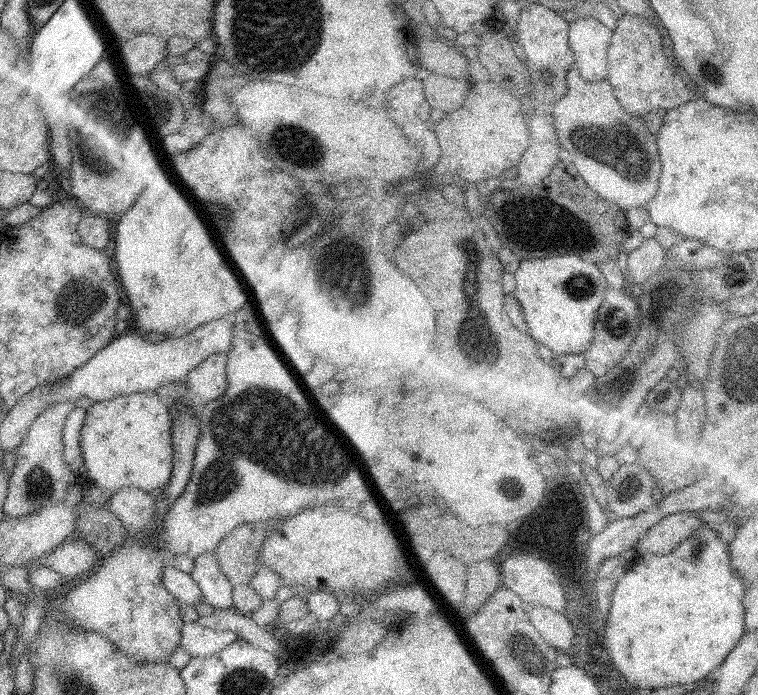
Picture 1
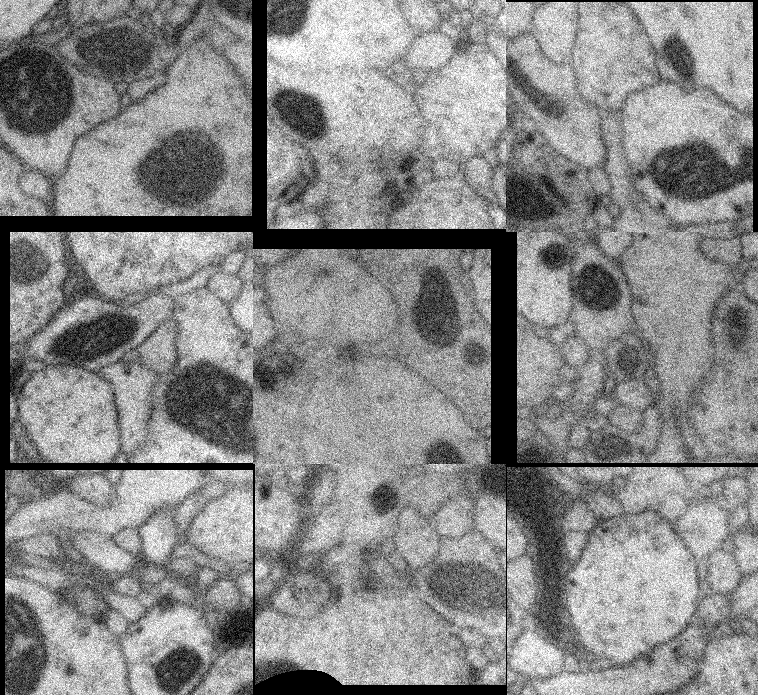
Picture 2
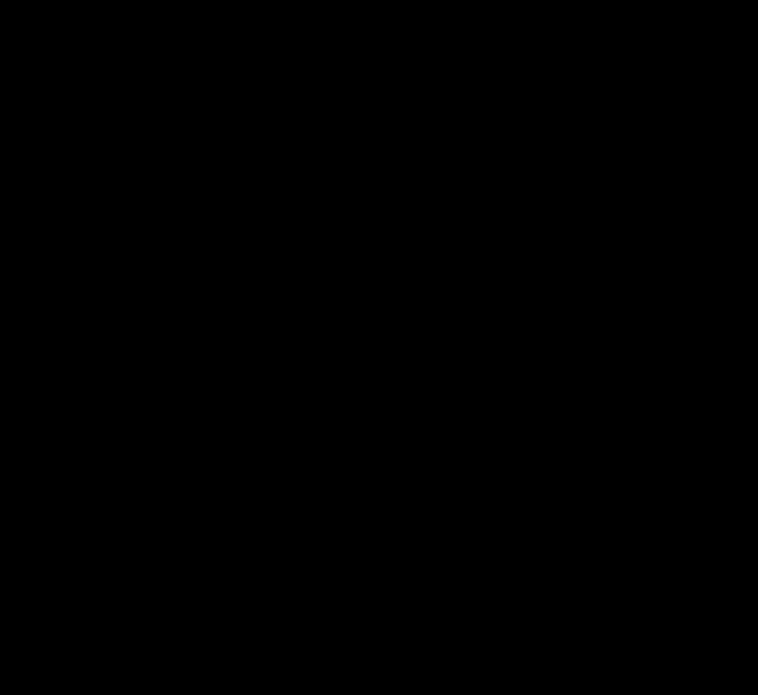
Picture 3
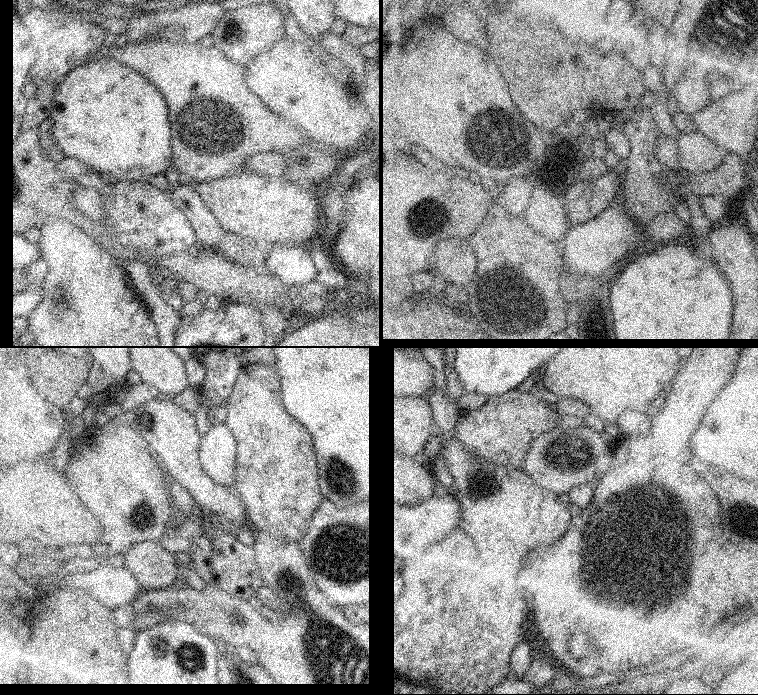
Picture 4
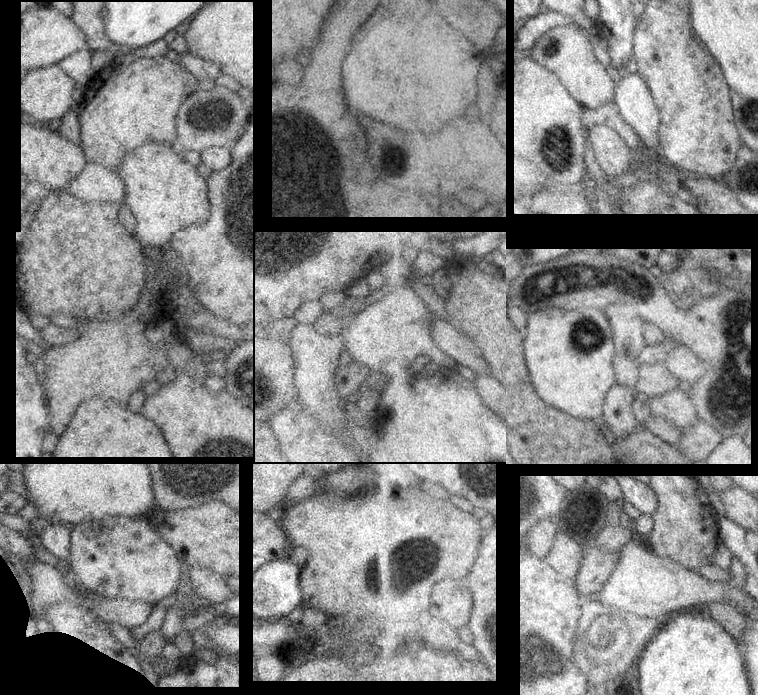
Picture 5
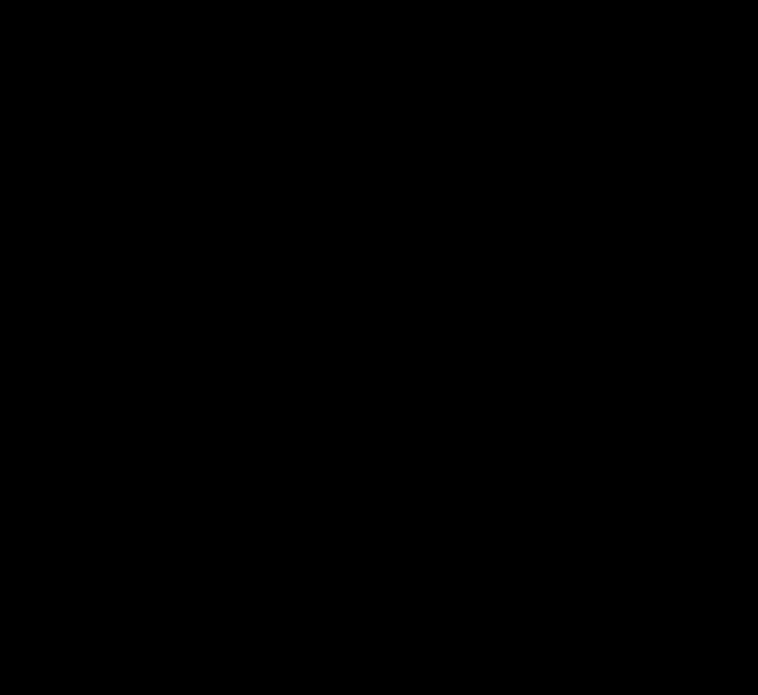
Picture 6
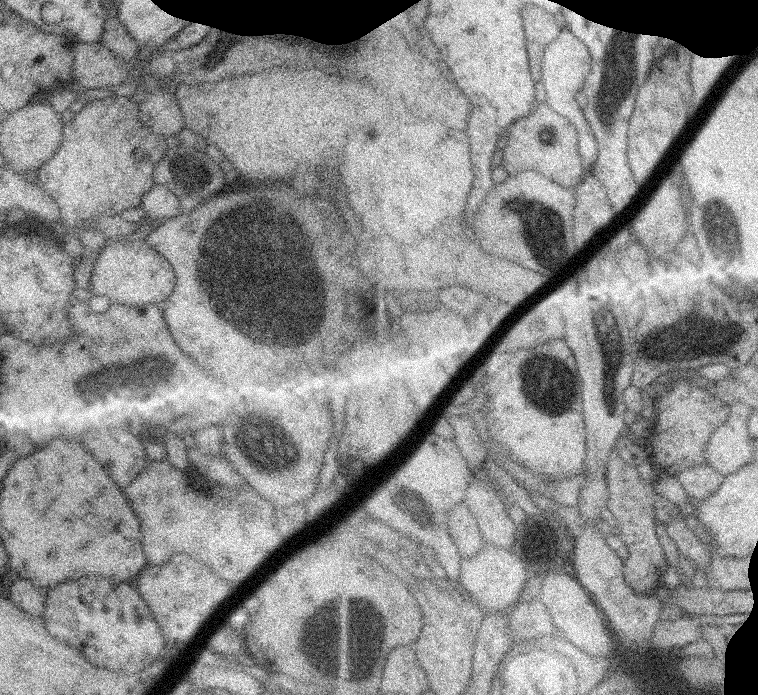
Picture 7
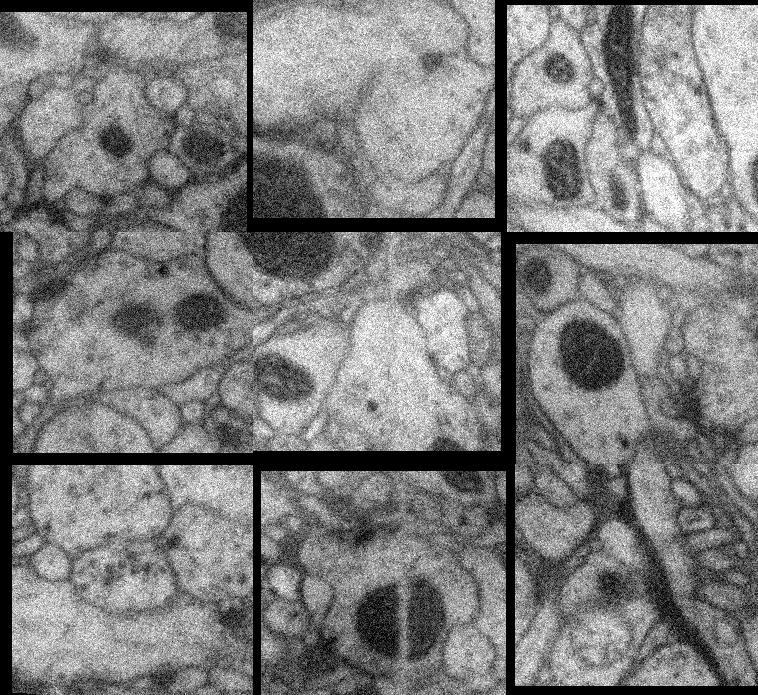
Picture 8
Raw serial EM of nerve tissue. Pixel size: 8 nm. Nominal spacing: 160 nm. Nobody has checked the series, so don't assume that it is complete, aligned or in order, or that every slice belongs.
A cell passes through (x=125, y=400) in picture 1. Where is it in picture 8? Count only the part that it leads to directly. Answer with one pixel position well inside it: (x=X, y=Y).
(x=91, y=483)

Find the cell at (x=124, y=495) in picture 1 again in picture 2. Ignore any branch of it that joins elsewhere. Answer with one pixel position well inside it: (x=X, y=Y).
(x=95, y=488)

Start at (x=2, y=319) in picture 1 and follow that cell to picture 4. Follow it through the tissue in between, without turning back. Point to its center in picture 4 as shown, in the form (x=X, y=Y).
(x=453, y=629)

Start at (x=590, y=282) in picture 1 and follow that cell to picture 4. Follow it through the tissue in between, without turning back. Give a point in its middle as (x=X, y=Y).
(x=175, y=671)

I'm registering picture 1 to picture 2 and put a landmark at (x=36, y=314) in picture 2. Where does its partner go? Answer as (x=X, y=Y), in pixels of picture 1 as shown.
(x=93, y=348)

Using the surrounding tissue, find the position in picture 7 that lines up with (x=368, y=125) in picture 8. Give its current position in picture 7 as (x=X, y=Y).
(x=364, y=199)

